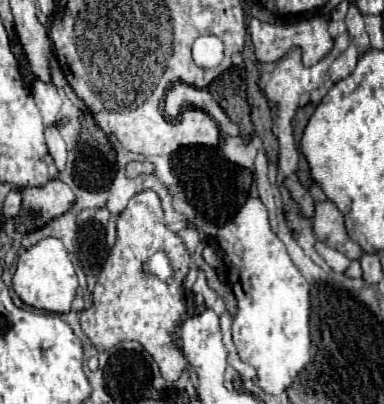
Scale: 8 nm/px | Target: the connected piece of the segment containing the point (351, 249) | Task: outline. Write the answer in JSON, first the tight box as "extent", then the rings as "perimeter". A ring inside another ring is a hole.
{"extent":[314,200,362,260],"perimeter":[[[330,200],[316,202],[314,234],[322,244],[346,254],[350,260],[358,260],[358,256],[362,256],[360,244],[356,244],[346,232],[342,212]]]}

